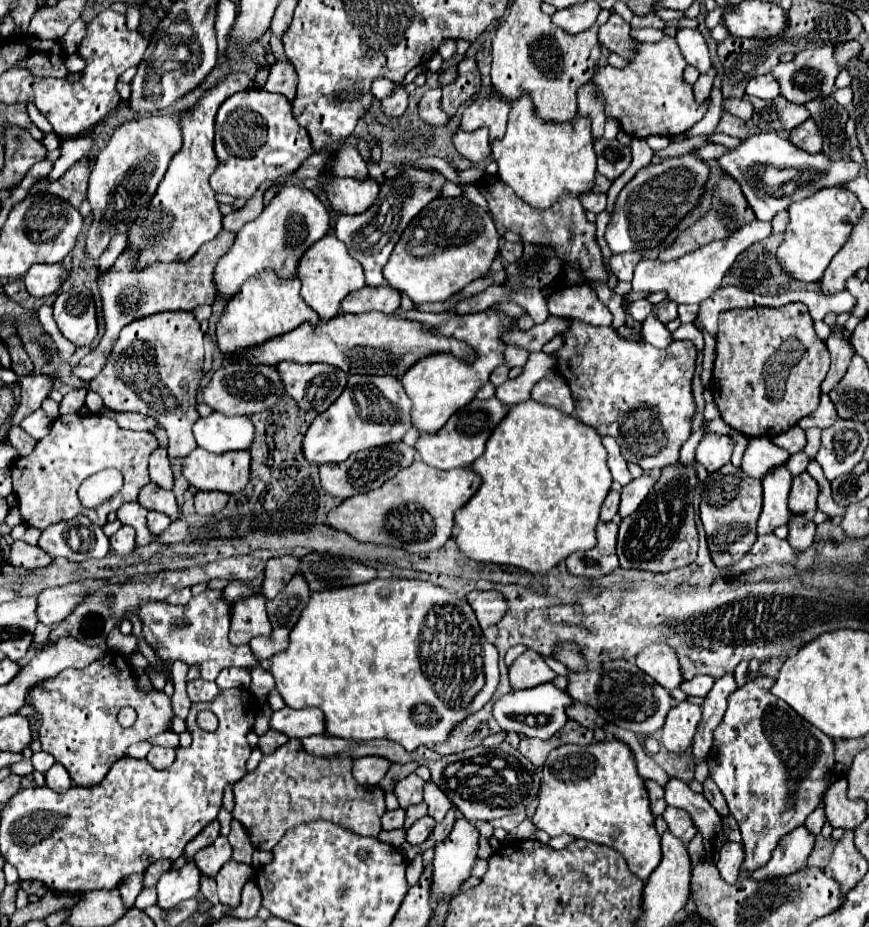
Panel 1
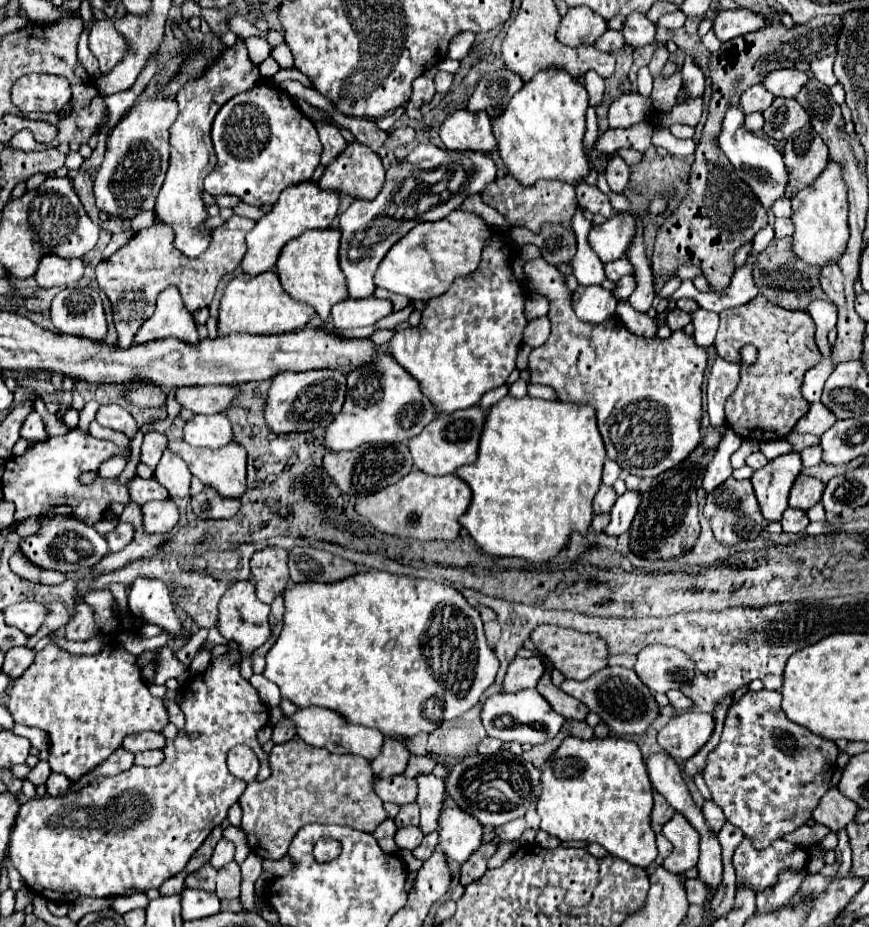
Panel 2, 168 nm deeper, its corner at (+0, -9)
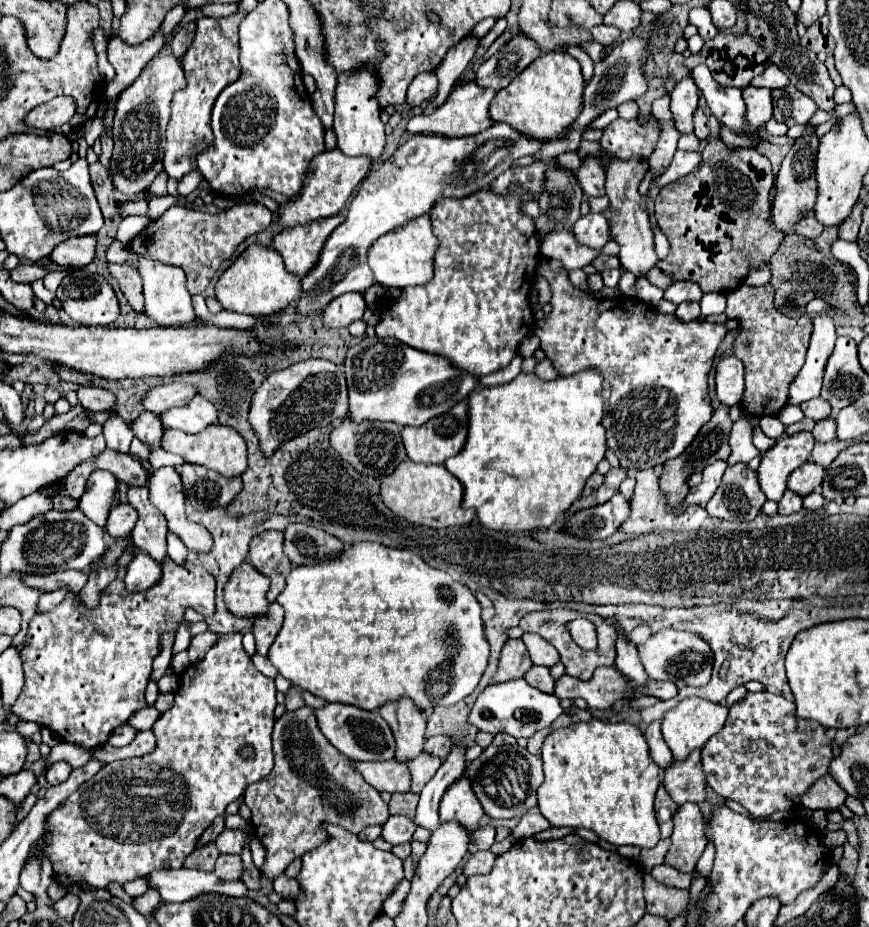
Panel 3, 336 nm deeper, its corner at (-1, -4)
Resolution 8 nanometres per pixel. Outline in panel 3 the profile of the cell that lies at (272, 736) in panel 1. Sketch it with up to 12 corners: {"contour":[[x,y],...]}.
{"contour":[[291,686],[285,694],[285,710],[303,708],[299,688]]}

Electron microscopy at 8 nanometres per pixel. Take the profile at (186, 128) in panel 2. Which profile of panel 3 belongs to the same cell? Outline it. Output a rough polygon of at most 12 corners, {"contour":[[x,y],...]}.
{"contour":[[199,18],[171,100],[165,174],[211,146],[211,108],[241,76],[237,26]]}

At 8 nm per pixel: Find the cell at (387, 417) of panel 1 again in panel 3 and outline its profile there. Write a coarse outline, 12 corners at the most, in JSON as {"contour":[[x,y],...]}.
{"contour":[[397,340],[347,352],[349,418],[417,428],[477,384]]}

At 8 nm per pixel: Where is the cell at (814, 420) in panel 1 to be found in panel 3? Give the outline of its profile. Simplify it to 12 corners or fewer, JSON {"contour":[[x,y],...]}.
{"contour":[[821,396],[803,402],[801,410],[815,422],[831,416]]}

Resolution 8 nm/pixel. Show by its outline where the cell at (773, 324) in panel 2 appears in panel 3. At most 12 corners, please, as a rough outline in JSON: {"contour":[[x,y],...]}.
{"contour":[[773,288],[727,292],[745,364],[741,408],[763,418],[789,402],[813,324],[773,306]]}

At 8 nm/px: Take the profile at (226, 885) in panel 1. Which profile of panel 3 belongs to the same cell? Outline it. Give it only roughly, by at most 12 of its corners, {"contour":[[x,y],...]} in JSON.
{"contour":[[221,854],[215,874],[221,880],[239,880],[241,856]]}

